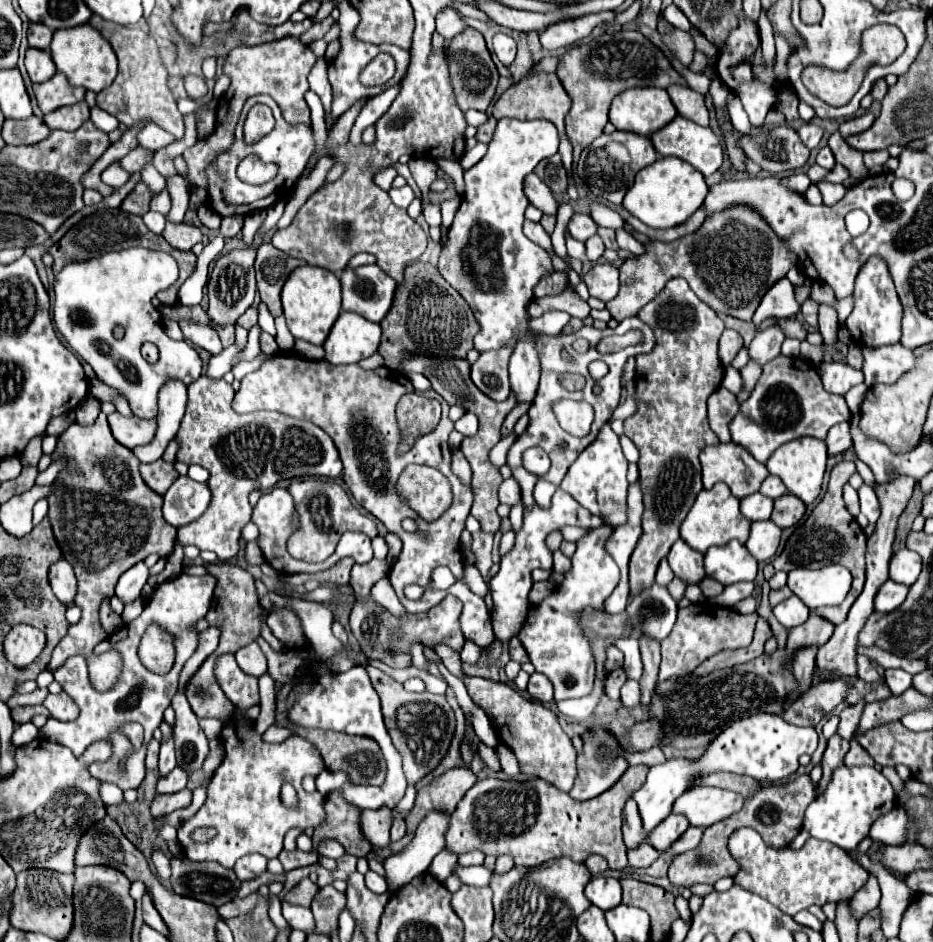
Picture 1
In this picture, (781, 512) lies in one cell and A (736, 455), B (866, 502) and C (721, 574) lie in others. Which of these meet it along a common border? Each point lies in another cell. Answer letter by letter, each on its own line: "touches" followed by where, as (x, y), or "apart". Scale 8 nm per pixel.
A: apart
B: apart
C: apart

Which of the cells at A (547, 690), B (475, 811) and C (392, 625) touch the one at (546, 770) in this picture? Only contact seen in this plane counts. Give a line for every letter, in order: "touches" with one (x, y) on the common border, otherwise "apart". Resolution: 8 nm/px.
A: touches (534, 699)
B: touches (551, 784)
C: touches (448, 645)

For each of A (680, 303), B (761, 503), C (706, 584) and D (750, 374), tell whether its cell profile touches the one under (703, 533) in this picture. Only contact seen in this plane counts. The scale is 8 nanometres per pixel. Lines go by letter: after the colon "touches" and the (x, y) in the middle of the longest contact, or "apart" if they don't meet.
A: touches (688, 512)
B: touches (743, 514)
C: apart
D: apart

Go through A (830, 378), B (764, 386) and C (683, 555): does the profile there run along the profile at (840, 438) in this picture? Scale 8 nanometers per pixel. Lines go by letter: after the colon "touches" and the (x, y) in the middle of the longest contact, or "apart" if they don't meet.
A: apart
B: touches (833, 425)
C: apart

